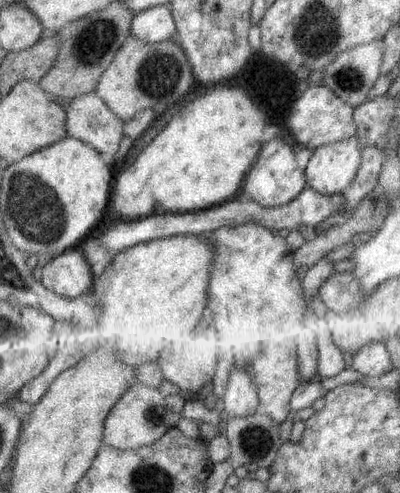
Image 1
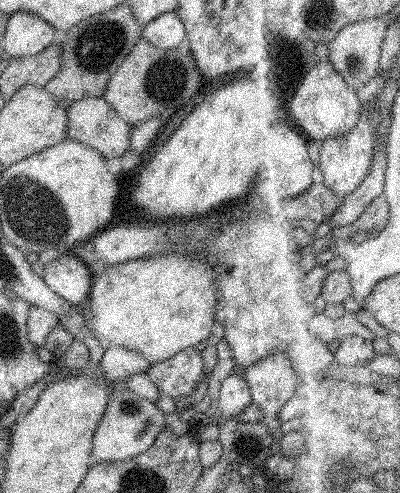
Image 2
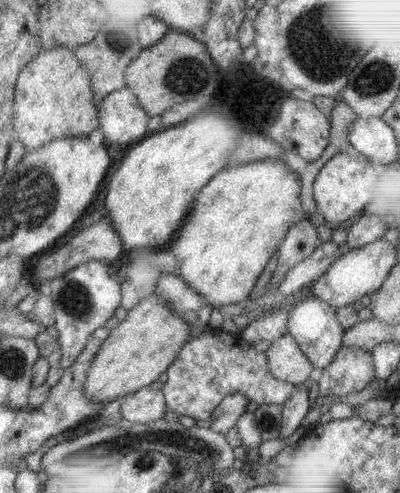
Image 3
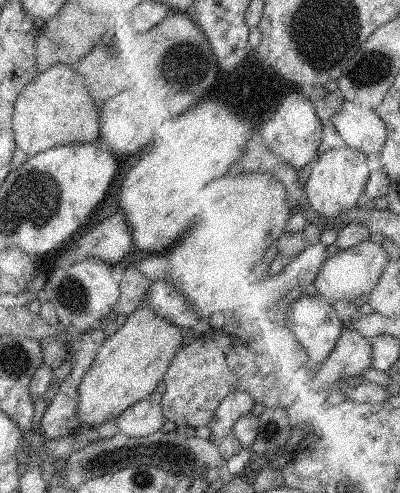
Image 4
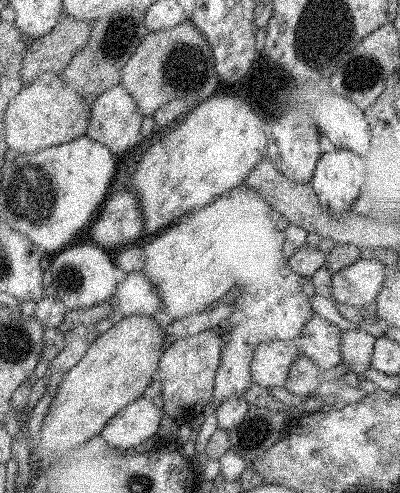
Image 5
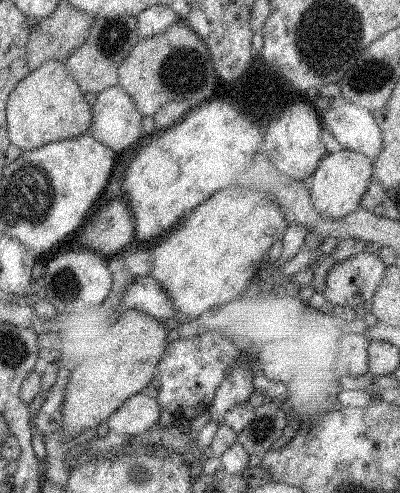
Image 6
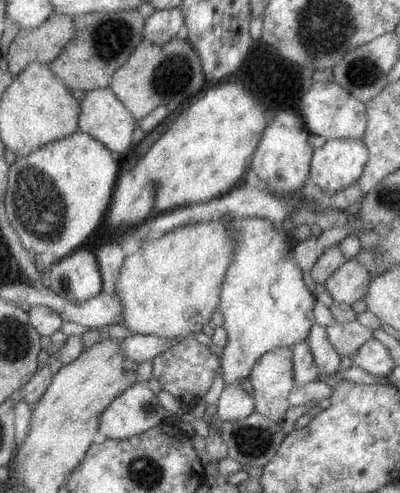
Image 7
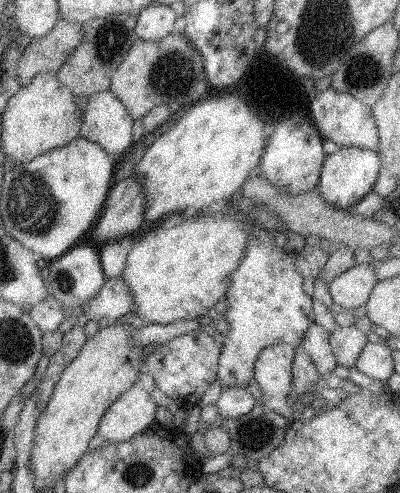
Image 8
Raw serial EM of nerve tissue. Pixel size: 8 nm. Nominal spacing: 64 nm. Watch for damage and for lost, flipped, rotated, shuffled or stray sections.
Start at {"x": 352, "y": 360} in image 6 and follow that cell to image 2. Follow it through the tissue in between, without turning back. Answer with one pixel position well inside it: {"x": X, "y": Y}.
{"x": 329, "y": 331}

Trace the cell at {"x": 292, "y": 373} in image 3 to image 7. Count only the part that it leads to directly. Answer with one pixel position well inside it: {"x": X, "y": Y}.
{"x": 271, "y": 378}

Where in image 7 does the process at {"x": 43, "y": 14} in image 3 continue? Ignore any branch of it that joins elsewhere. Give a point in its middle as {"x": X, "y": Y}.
{"x": 41, "y": 46}

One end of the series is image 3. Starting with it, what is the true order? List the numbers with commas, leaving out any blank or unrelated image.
3, 4, 6, 5, 8, 7, 1, 2

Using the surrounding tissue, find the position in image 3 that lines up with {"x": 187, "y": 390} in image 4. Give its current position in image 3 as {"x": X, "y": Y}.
{"x": 188, "y": 382}

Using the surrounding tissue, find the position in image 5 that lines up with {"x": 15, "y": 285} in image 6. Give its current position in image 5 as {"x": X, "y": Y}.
{"x": 22, "y": 282}

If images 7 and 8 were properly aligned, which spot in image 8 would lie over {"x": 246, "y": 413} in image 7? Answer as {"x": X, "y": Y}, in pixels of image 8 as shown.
{"x": 246, "y": 407}

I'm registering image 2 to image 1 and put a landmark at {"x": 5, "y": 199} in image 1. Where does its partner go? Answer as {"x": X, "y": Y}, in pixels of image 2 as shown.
{"x": 2, "y": 199}

